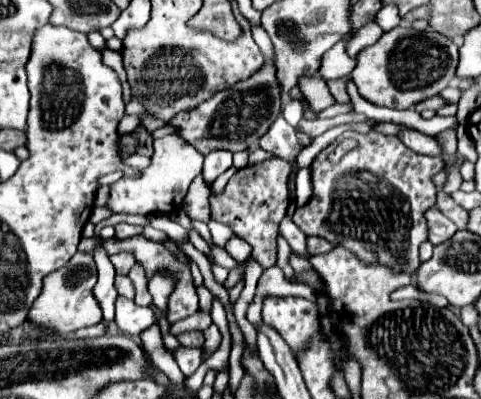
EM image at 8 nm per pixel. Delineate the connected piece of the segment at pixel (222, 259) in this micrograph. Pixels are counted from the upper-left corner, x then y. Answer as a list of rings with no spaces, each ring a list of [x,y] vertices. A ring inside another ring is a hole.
[[[211,246],[211,256],[213,256],[213,260],[215,260],[219,266],[223,266],[223,268],[227,268],[227,270],[237,268],[237,260],[231,258],[231,256],[225,252],[225,248],[221,248],[221,246]]]

